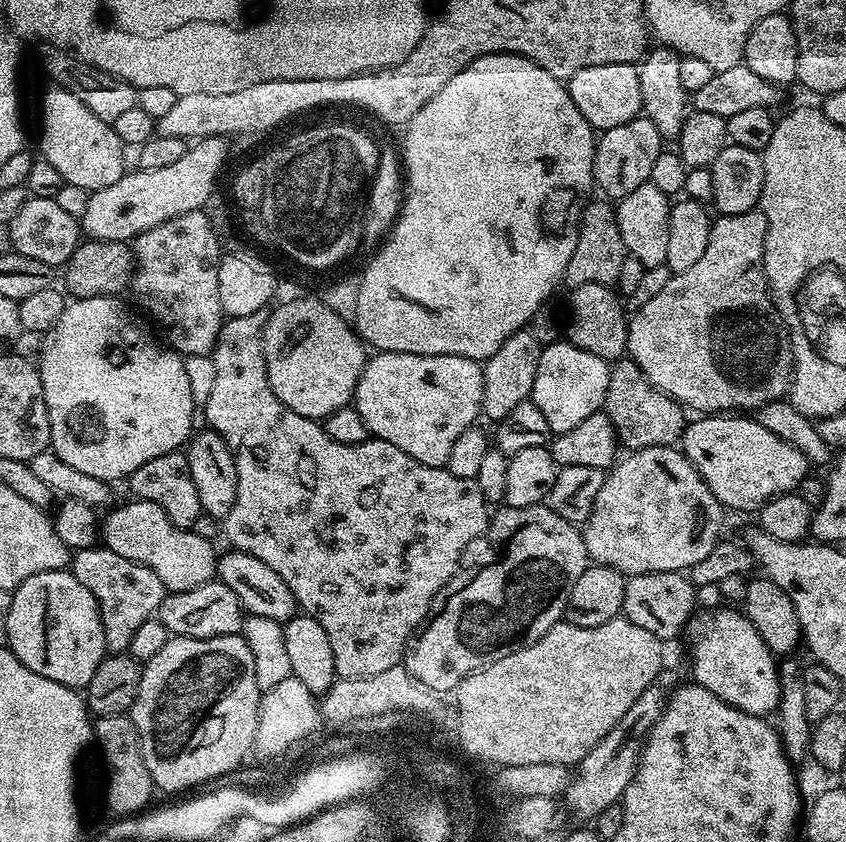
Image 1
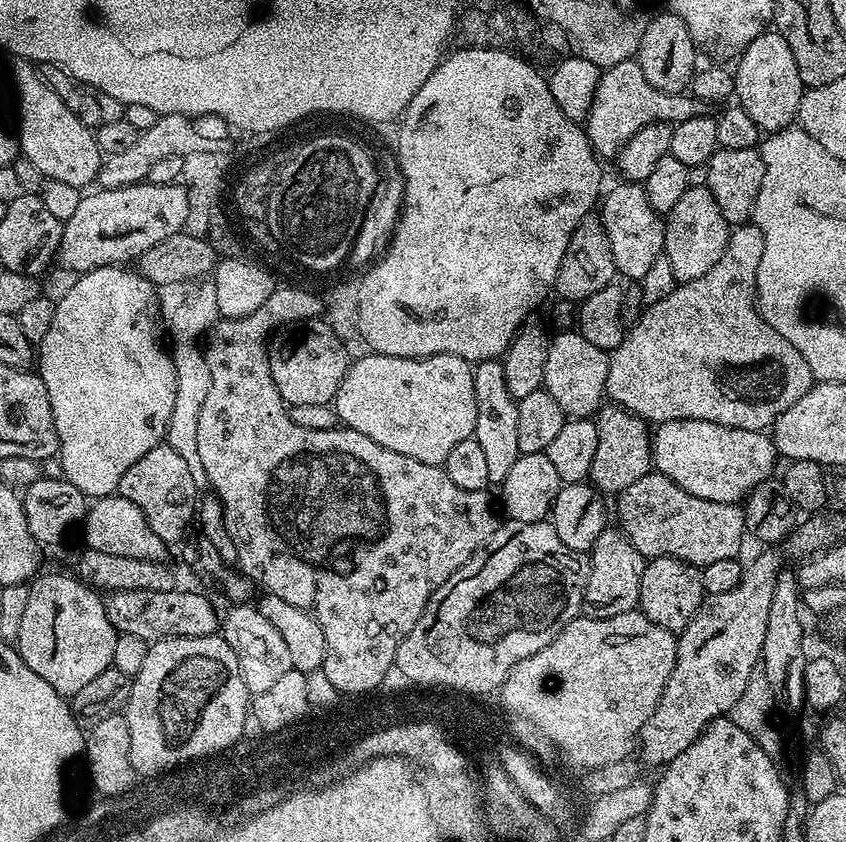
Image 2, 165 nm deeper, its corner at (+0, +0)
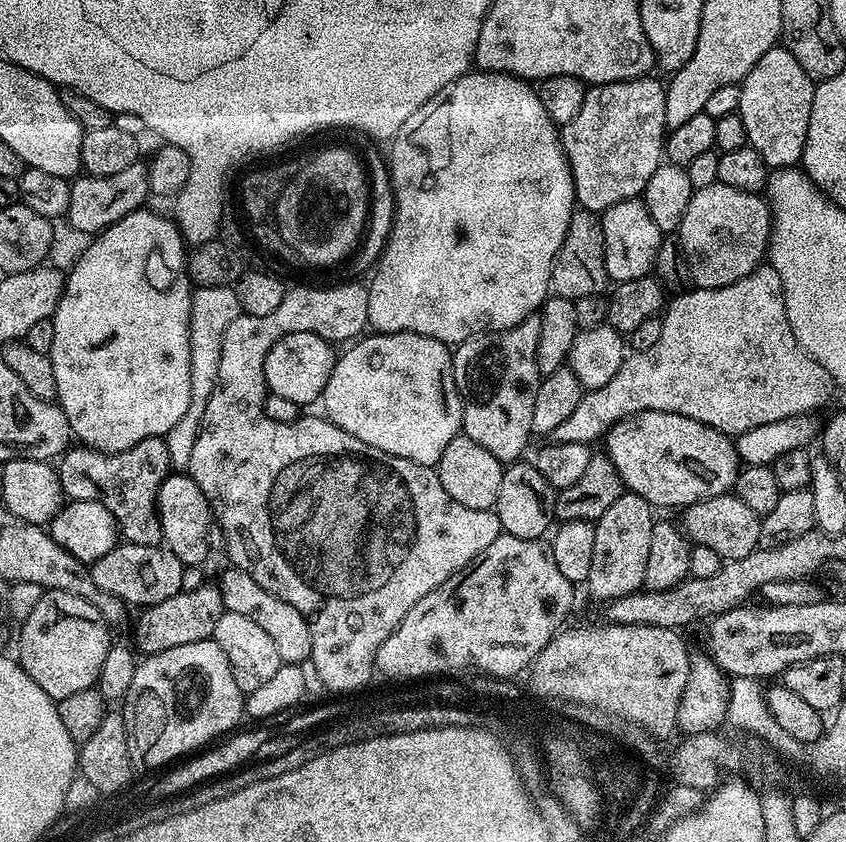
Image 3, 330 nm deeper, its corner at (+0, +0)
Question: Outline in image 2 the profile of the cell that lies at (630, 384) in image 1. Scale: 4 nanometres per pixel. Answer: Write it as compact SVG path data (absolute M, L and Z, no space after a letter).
M608 402L599 409L595 422L598 430L598 451L594 454L591 483L604 494L622 493L626 486L632 486L634 482L638 482L638 478L653 471L653 433L650 431L649 421Z

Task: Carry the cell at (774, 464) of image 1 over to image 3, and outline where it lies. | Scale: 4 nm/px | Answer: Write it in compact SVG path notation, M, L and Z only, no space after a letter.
M654 410L630 416L607 432L607 440L606 450L615 462L625 489L646 498L646 502L656 510L660 508L683 510L689 504L698 503L699 500L709 500L715 496L731 493L736 483L736 476L742 467L733 437L714 430L709 424L673 412Z

